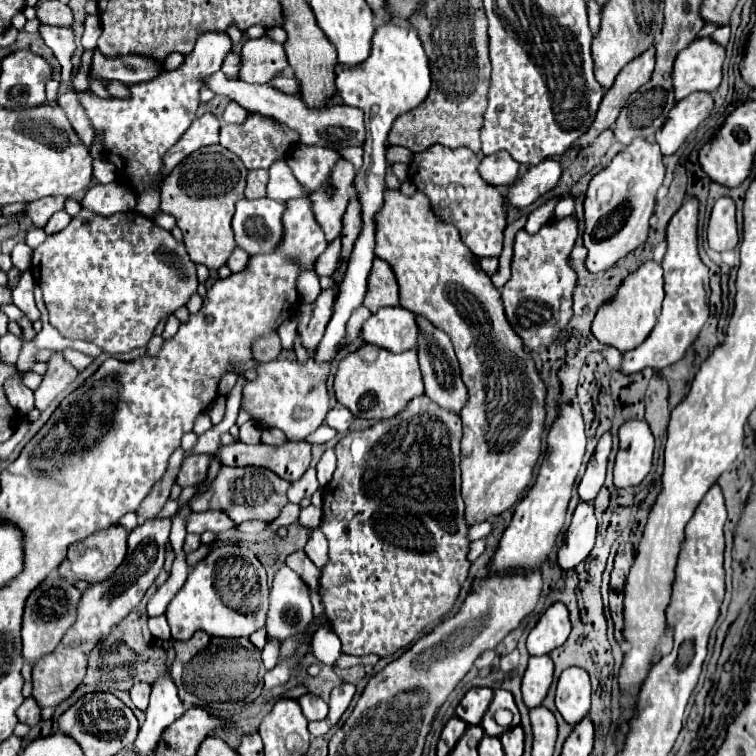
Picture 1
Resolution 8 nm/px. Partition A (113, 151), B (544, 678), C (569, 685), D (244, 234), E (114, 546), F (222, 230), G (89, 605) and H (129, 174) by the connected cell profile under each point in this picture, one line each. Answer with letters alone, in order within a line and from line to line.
A H
B
C
D
E
F
G

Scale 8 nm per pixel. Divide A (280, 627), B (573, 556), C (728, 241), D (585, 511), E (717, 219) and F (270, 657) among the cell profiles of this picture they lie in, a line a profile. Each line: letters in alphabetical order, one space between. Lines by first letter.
A
B D
C E
F

